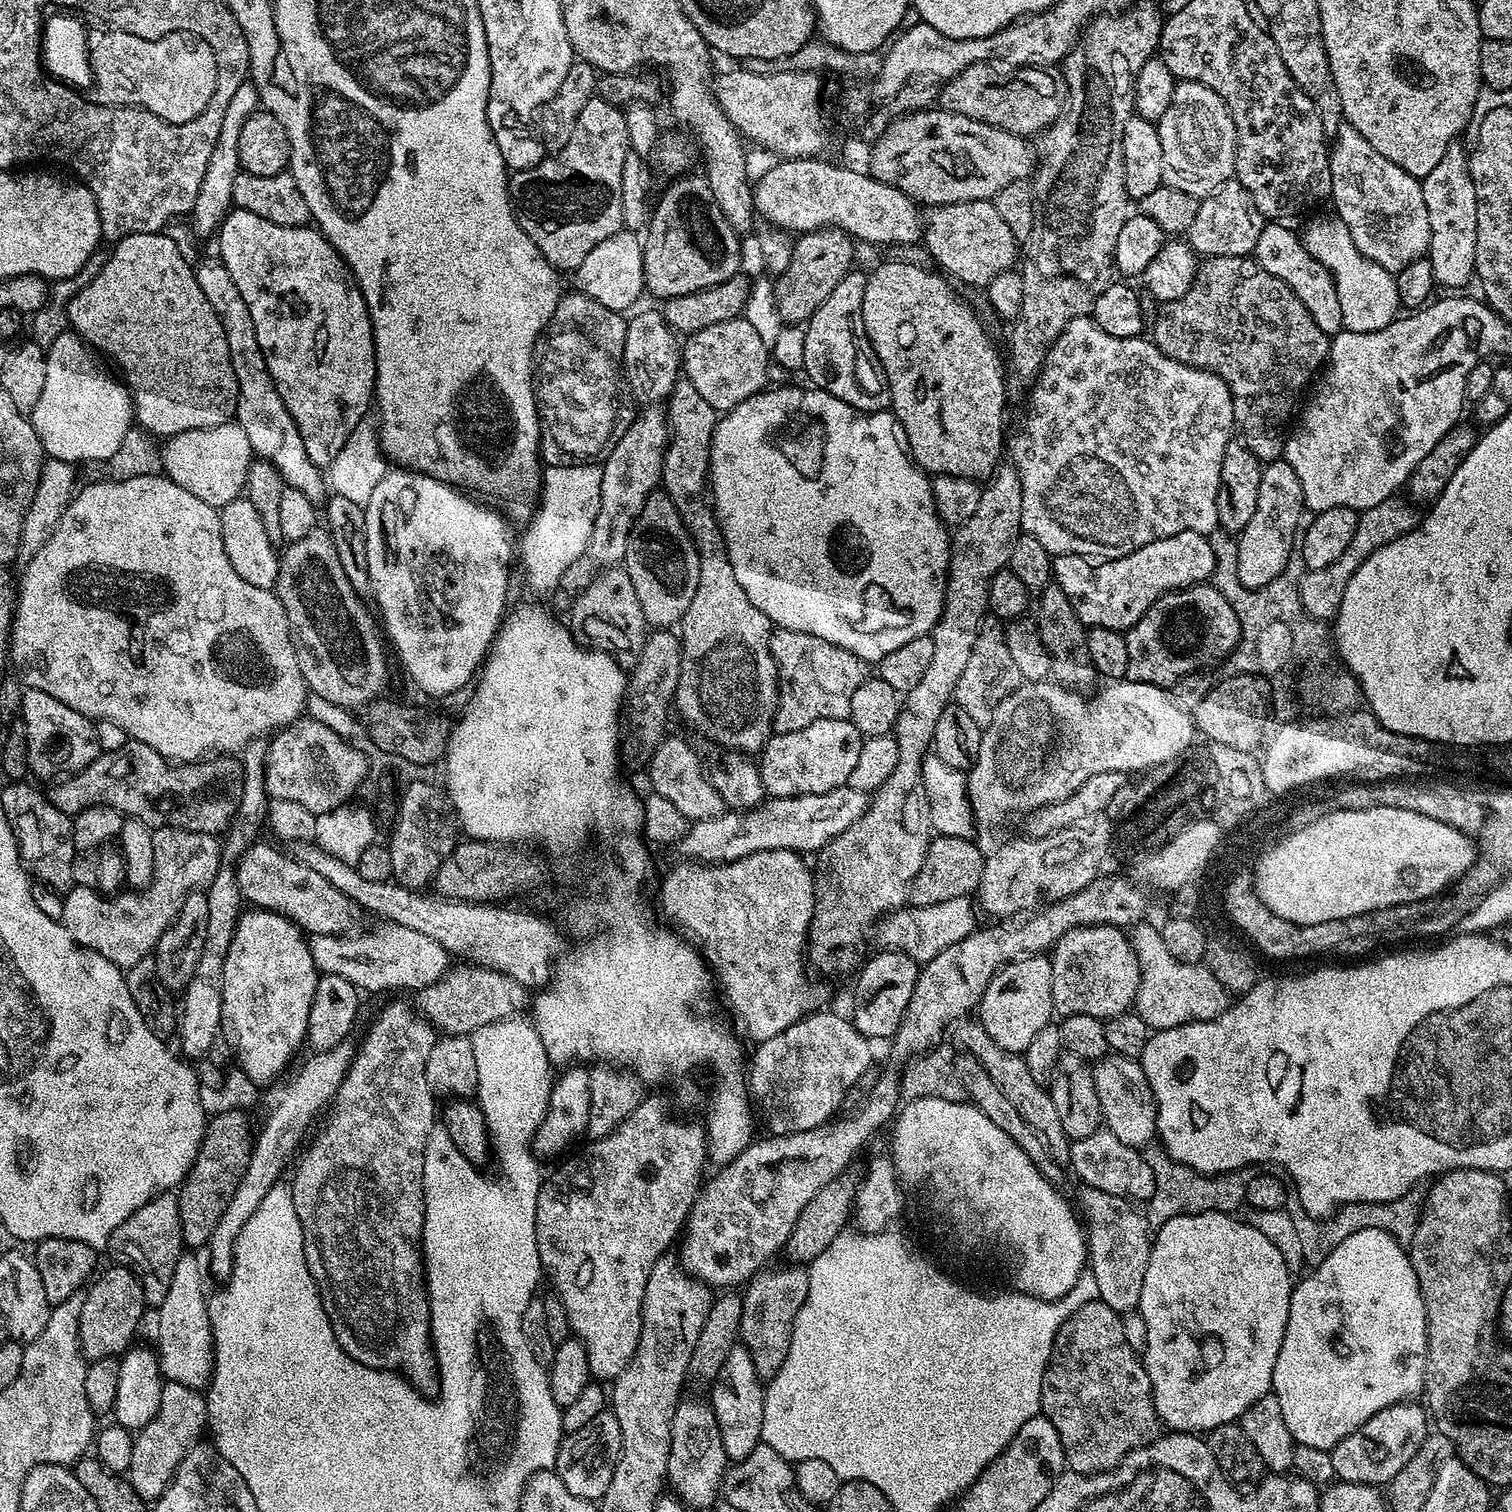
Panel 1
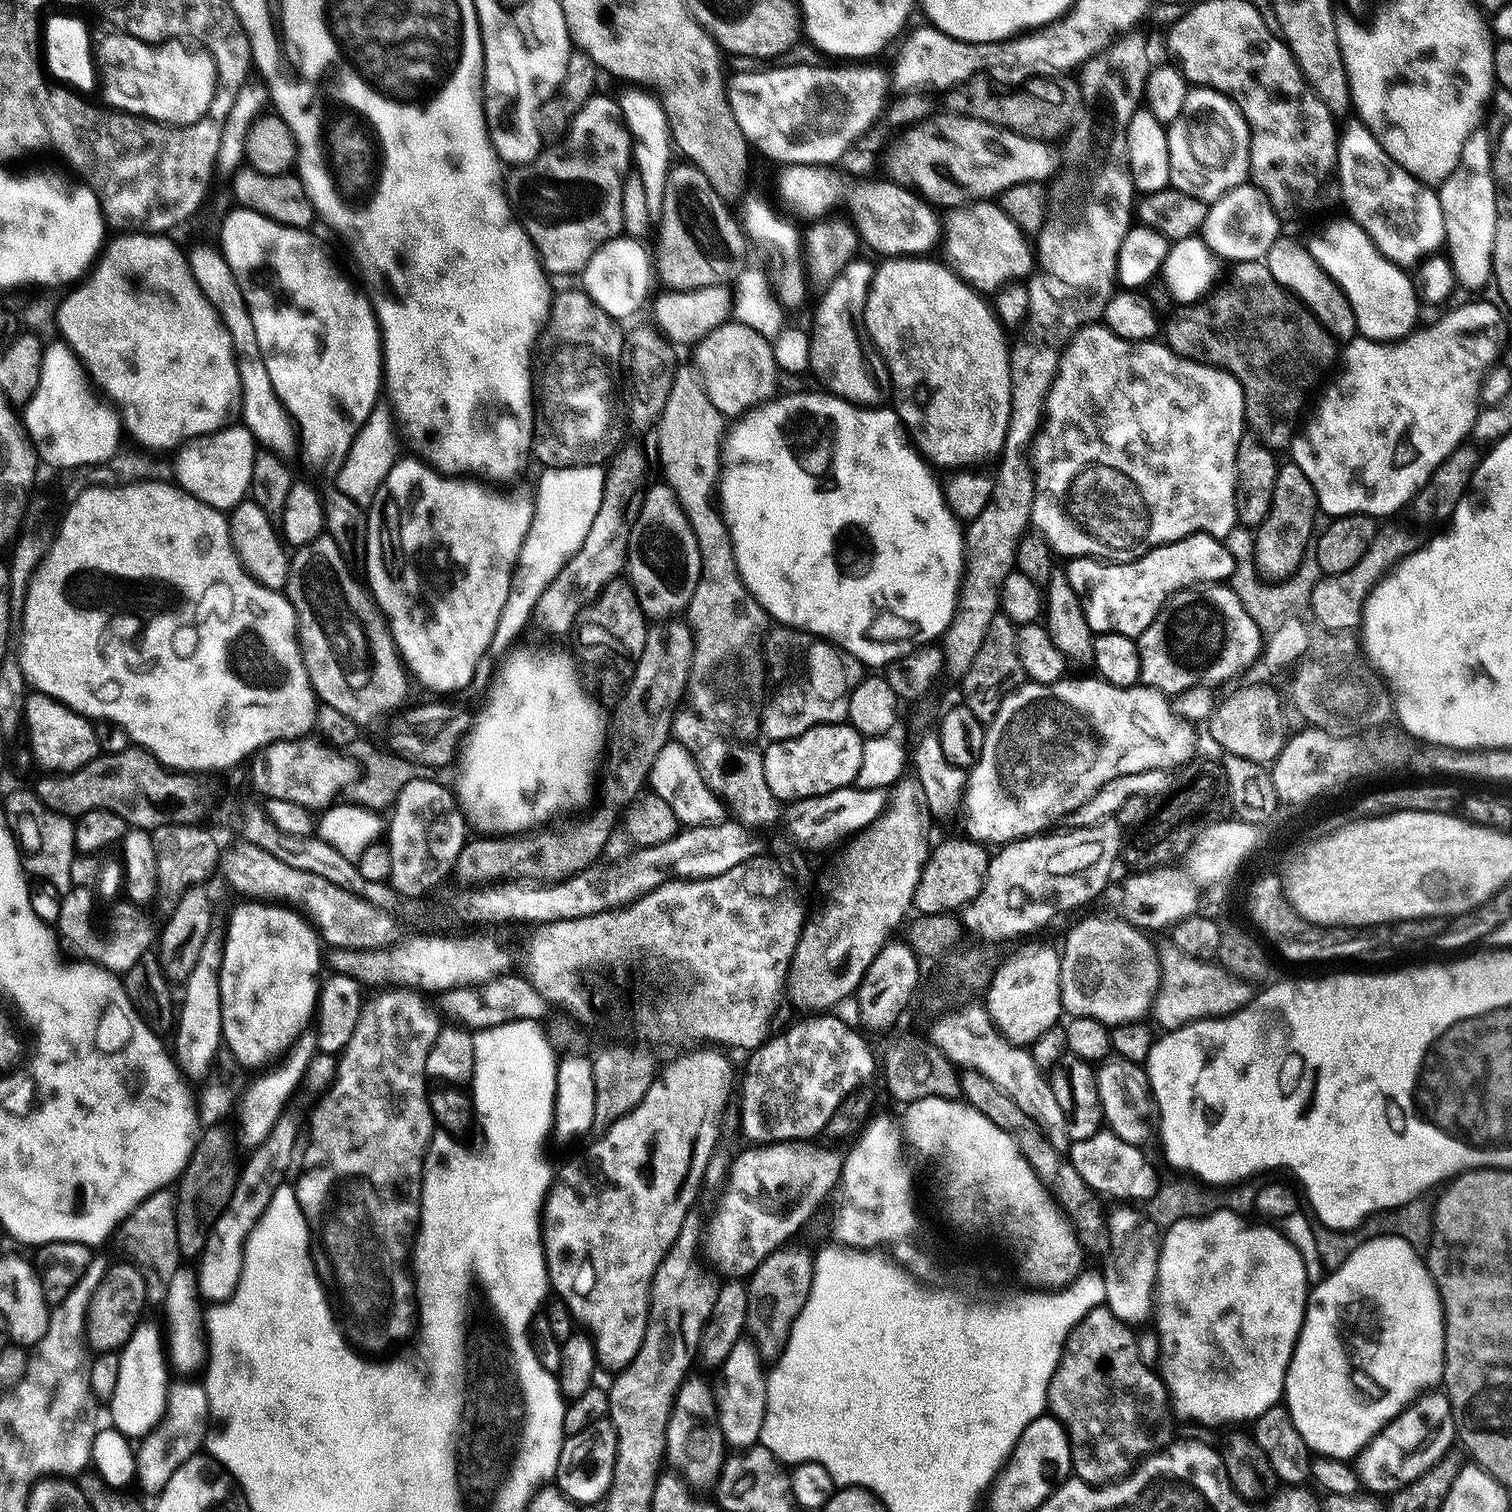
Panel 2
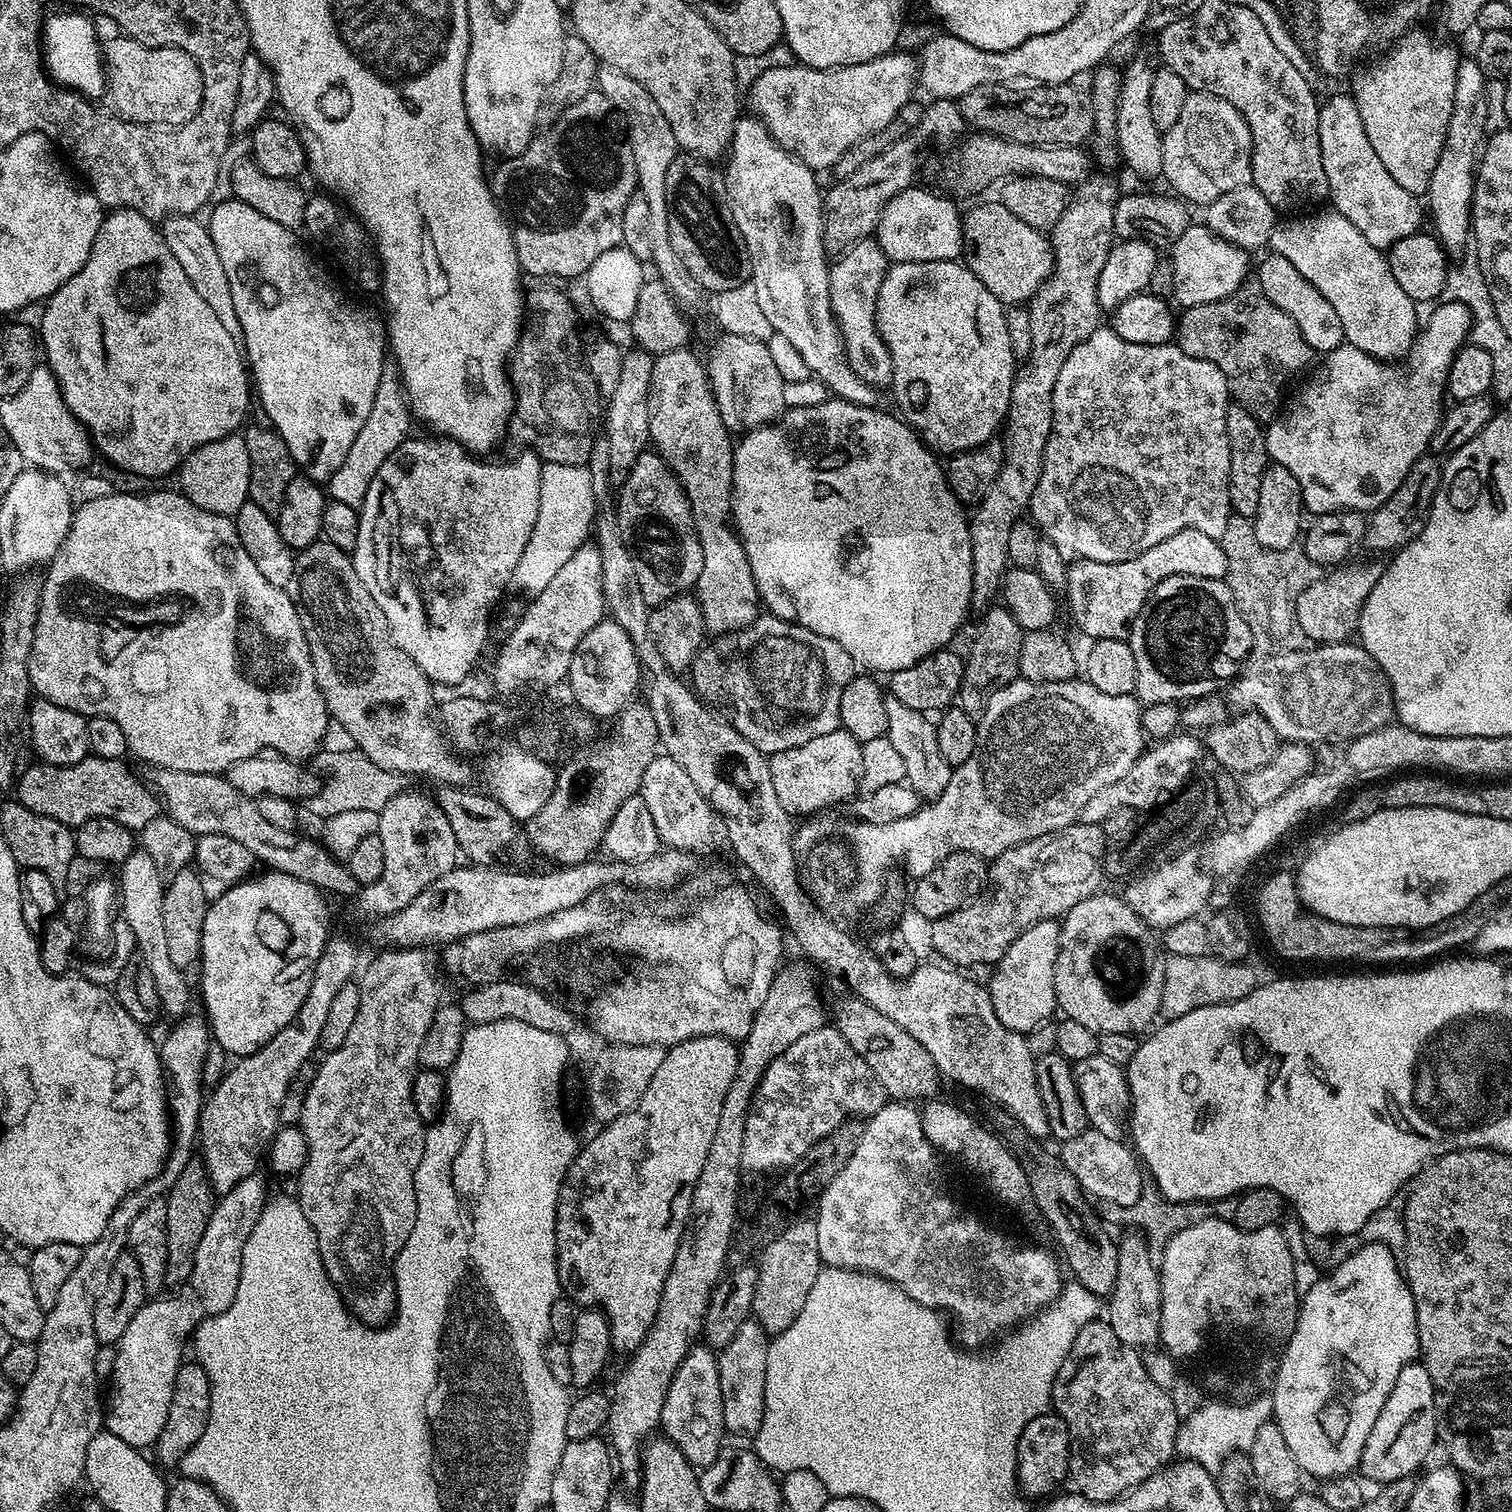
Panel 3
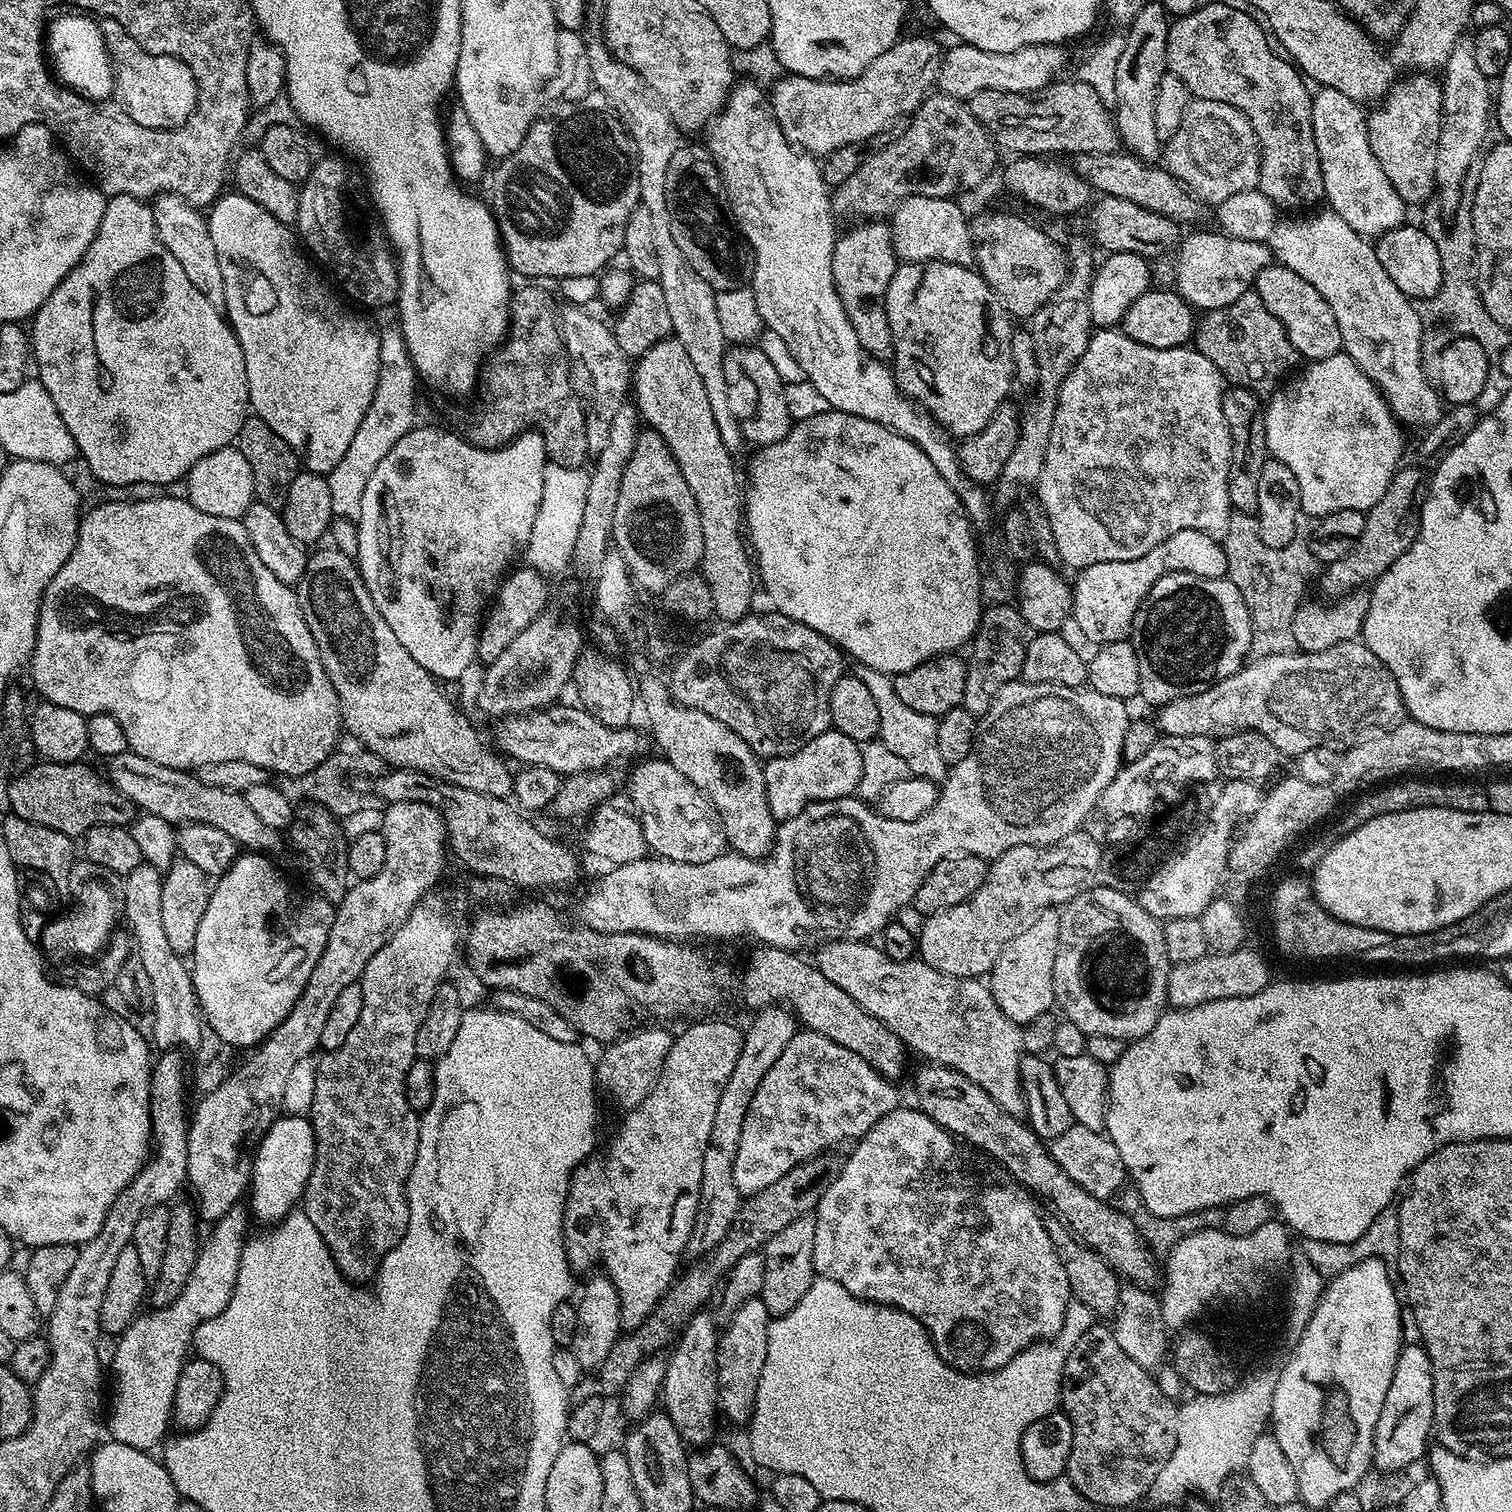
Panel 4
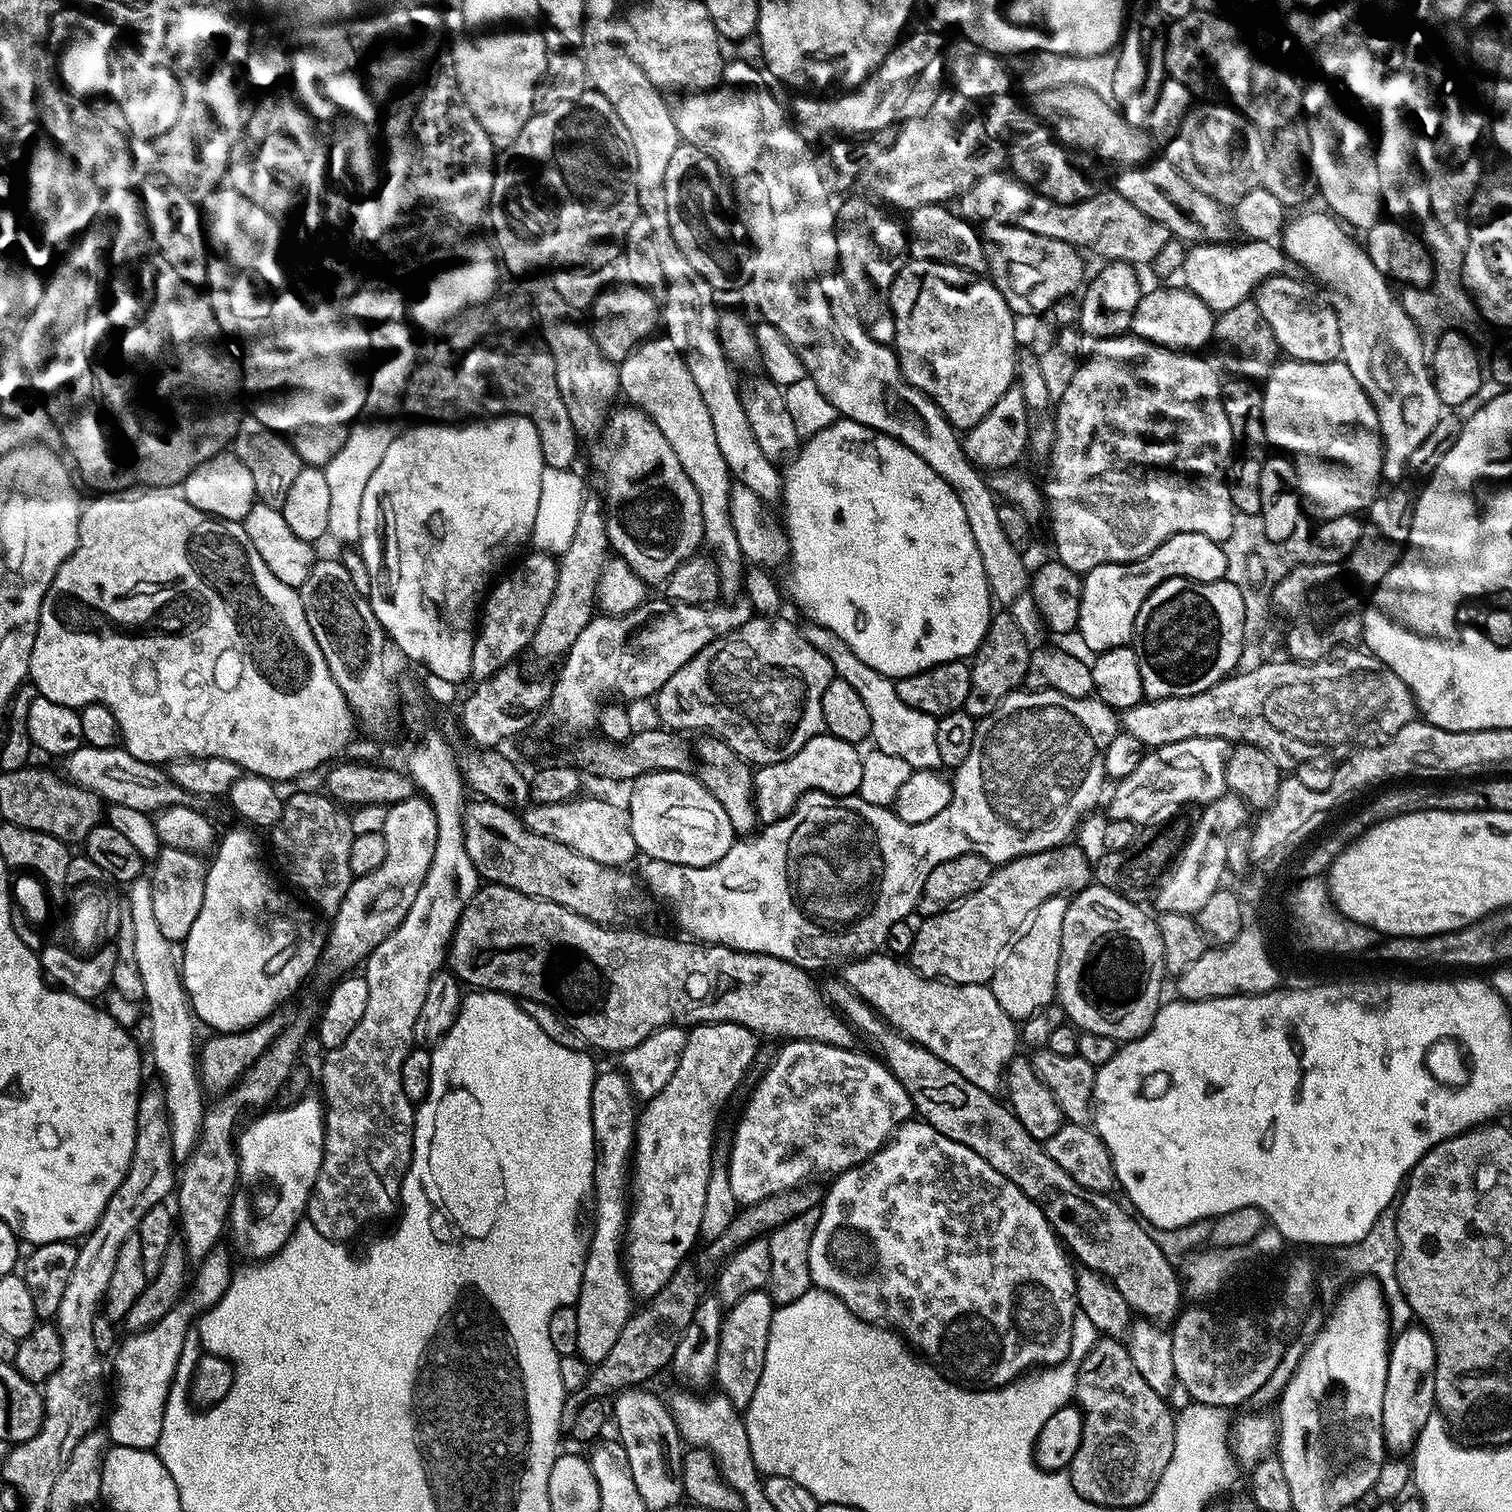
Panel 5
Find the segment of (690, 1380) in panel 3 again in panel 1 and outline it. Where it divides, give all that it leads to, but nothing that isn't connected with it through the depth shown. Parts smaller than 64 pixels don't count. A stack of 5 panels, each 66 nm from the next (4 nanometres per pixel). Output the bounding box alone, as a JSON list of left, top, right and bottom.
[667,1399,730,1509]

